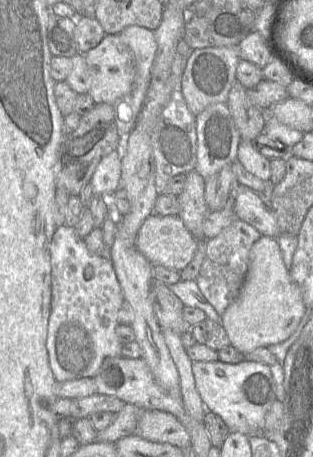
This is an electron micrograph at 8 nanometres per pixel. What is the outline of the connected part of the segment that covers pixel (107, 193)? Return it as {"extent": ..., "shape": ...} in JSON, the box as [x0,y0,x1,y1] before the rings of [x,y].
{"extent":[90,149,121,197],"shape":[[[121,149],[112,151],[102,158],[90,181],[92,196],[110,197],[120,187]]]}

